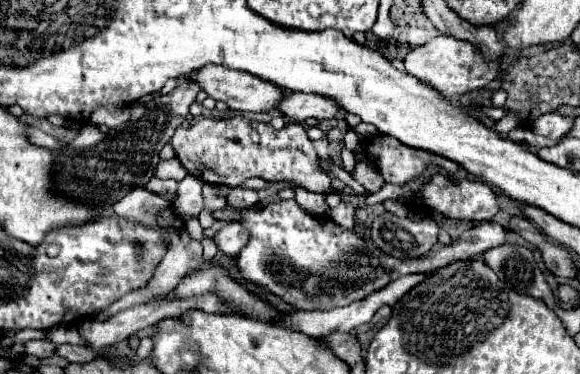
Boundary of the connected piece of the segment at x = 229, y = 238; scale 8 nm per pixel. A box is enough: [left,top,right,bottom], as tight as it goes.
[213,223,249,257]

